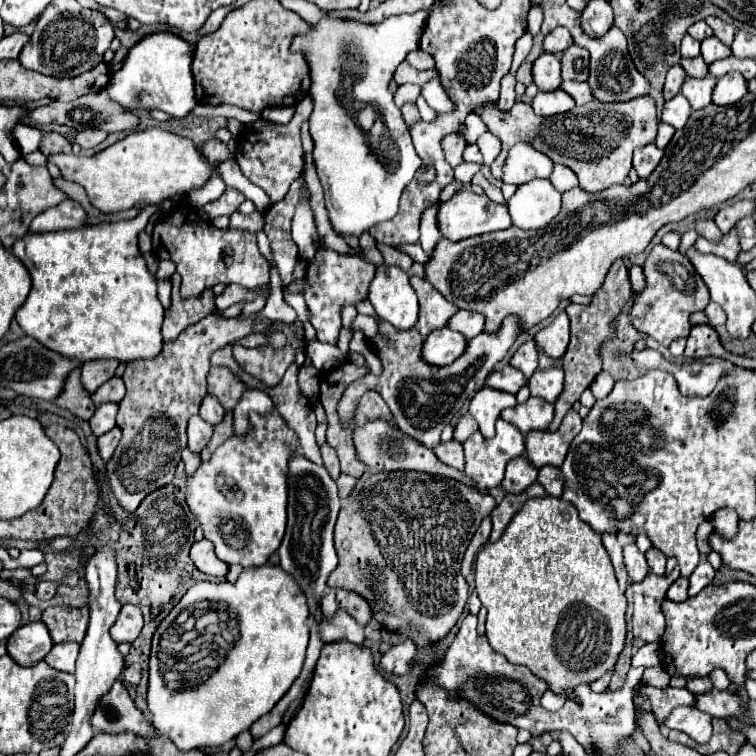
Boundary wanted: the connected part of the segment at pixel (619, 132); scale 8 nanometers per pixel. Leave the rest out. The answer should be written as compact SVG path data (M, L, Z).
M640 96L630 102L604 104L592 100L584 106L576 106L568 114L542 118L536 116L532 106L516 100L516 104L502 112L498 104L482 104L478 116L488 126L492 134L502 140L502 154L492 164L495 179L502 176L502 164L506 162L508 152L518 142L542 142L548 148L560 148L560 164L570 166L578 180L580 188L586 192L600 192L612 184L624 184L628 172L632 170L632 152L636 146L654 142L658 128L656 102L652 96Z

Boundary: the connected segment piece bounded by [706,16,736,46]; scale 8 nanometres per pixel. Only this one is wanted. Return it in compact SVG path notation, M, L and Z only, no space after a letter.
M708 16L706 18L706 24L714 30L714 36L716 38L720 38L724 44L732 44L732 40L734 40L734 34L736 34L736 28L732 26L732 24L726 24L726 22L722 22L720 18L716 18L716 16Z

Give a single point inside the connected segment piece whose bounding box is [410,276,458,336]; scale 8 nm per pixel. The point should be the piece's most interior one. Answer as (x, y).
(435, 311)

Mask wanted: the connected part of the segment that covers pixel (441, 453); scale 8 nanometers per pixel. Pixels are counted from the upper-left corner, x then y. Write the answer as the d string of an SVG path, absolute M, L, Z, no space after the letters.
M456 440L442 442L438 448L434 448L434 452L444 464L448 464L448 466L452 466L456 470L464 470L466 462L464 462L464 450L462 450L460 442L456 442Z

